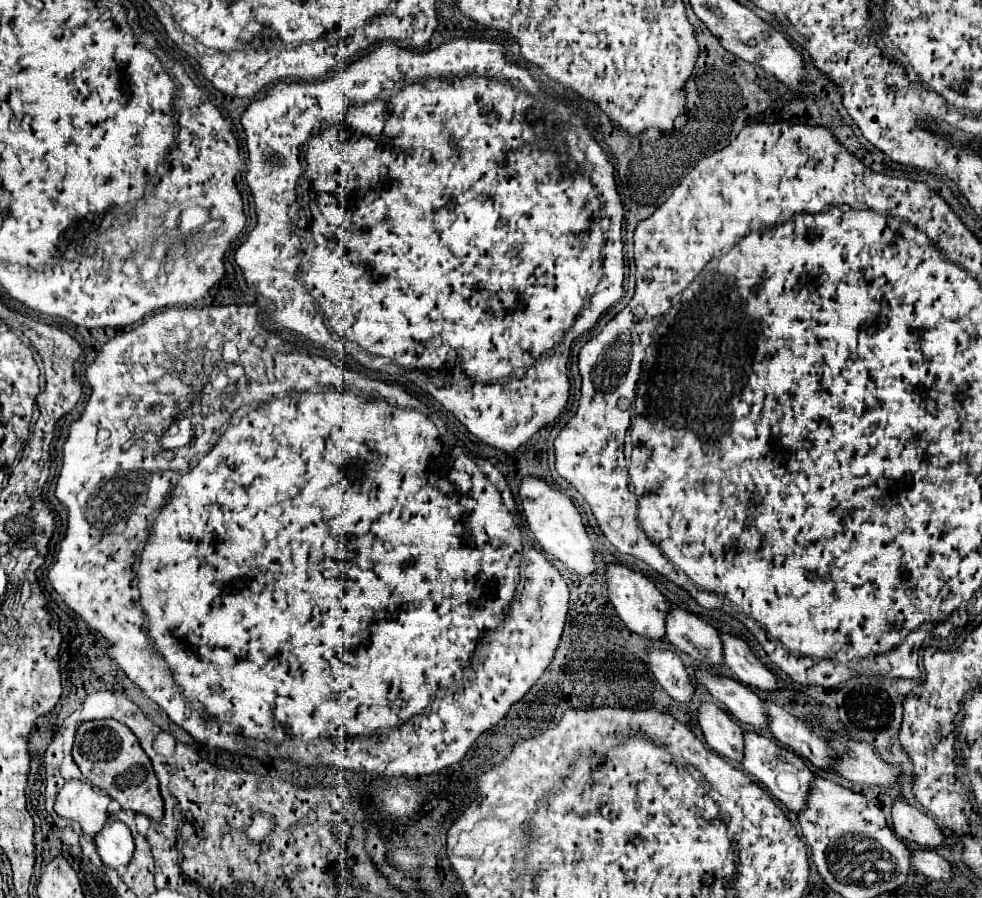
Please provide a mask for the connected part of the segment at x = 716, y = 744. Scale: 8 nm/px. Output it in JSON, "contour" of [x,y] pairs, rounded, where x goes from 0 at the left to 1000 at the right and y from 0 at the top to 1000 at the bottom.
{"contour":[[[715,783],[711,792],[711,805],[723,834],[745,847],[758,843],[758,814],[756,810],[727,783]]]}

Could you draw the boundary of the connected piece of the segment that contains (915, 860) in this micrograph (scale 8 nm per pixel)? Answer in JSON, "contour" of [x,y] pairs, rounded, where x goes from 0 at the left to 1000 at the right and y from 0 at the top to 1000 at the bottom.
{"contour":[[[945,945],[929,950],[929,965],[949,979],[955,979],[955,981],[969,981],[969,977],[971,977],[965,959]]]}

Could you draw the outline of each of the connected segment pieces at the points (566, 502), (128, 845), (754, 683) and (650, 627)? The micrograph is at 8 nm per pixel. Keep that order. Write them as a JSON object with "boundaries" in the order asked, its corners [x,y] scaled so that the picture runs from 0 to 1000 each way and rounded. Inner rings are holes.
{"boundaries":[[[[536,531],[530,540],[530,556],[532,556],[532,565],[534,565],[536,580],[540,585],[540,591],[552,607],[554,616],[564,618],[568,625],[572,625],[578,634],[587,636],[589,640],[605,640],[607,638],[605,609],[603,609],[603,602],[599,600],[599,594],[589,567],[582,562],[578,551],[566,542],[560,542],[552,533]]],[[[110,912],[102,930],[96,932],[96,941],[104,961],[112,968],[126,968],[130,963],[130,957],[134,957],[136,934],[130,919],[124,914]]],[[[733,707],[737,716],[737,738],[745,747],[745,752],[768,767],[774,769],[792,769],[792,756],[766,729],[760,714],[747,707]]],[[[619,629],[617,647],[619,647],[621,669],[623,669],[629,687],[635,692],[635,696],[644,705],[650,705],[662,714],[670,714],[670,712],[678,709],[678,692],[676,689],[682,680],[682,674],[680,674],[678,665],[668,656],[664,645],[660,645],[654,638],[642,636],[640,631],[633,631],[633,629]]]]}

